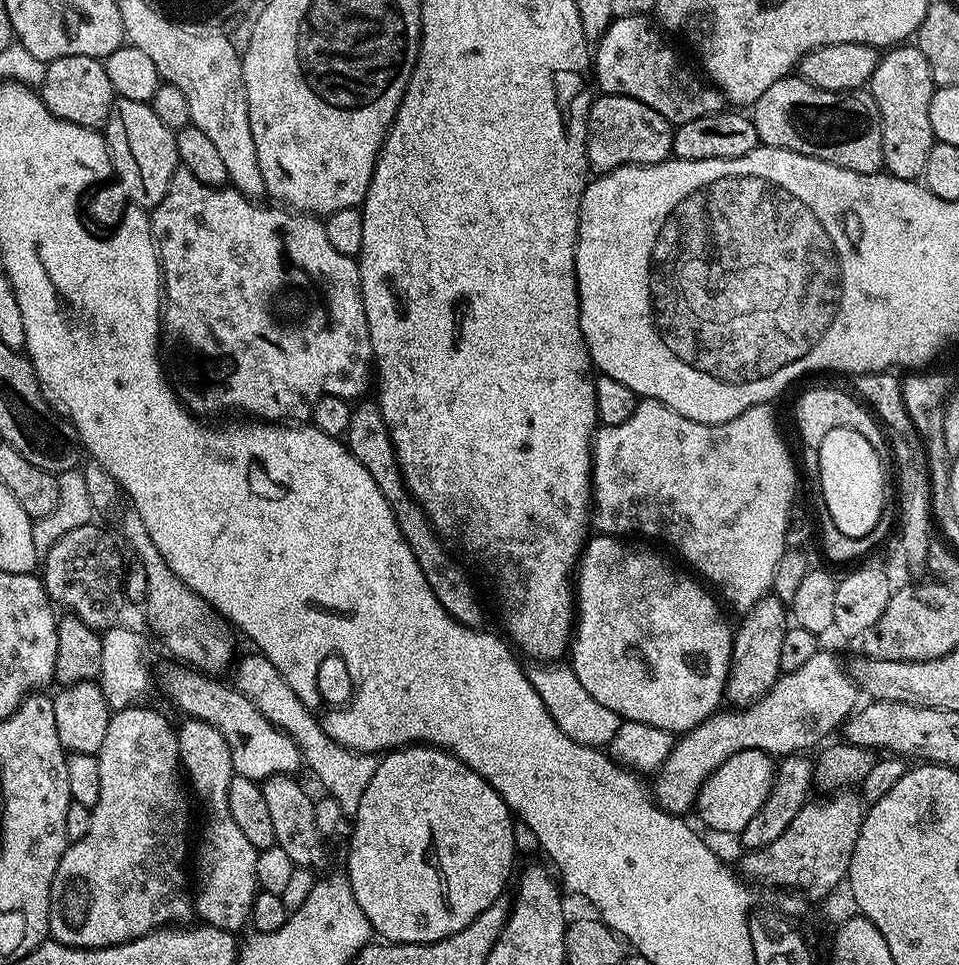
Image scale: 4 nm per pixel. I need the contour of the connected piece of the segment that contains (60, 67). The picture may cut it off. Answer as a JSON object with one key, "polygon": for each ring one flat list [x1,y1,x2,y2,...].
{"polygon":[[63,56,47,61,48,69,38,91,44,104,60,120,99,129,108,123,114,93,103,63,94,56]]}

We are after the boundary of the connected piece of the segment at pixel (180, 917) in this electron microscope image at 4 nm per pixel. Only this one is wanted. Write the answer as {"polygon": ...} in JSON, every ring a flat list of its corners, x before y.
{"polygon":[[133,706,122,708,111,713,106,738,95,754,98,762,99,789,95,805,91,807,90,830,82,834,82,838,71,841,68,849,62,854,58,862,58,870,54,870,54,882,50,886,50,910,48,911,48,936,71,948,105,948,107,944,125,944,145,936,147,932,155,932,157,928,165,926,184,926,188,919,194,916,194,896,190,891,190,876,184,873,184,859,189,859,190,844,188,848,188,796,185,781,182,779,182,765,180,751,176,741,177,729,160,712,152,708]]}

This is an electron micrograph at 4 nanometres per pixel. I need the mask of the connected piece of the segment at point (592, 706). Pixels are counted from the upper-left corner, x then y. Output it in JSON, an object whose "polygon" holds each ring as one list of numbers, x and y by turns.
{"polygon":[[540,662,532,666,536,668,529,667,527,674,530,682,534,690,538,690,538,698,542,698,546,710,550,710,550,718,554,718,562,734,579,744,603,749,614,738,614,734,618,734,620,716,614,714,614,710,606,710,606,706,594,702,594,698,586,694,582,682,578,682,571,667,564,665,563,668,562,665,560,662]]}

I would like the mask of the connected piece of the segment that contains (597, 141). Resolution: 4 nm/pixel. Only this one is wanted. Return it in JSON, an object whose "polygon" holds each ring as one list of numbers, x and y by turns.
{"polygon":[[600,94,588,106,586,154,593,173,603,174,624,164,660,164,672,156,674,126,658,110,625,96]]}

